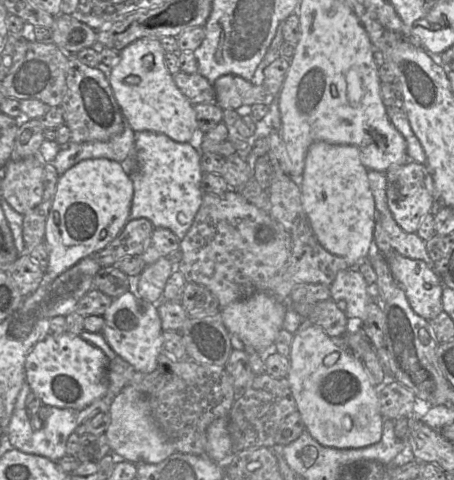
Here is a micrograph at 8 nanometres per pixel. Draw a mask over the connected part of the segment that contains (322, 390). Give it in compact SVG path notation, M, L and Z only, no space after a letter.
M311 323L310 326L303 330L298 330L292 339L290 357L290 367L287 375L287 380L294 397L297 411L299 412L302 421L305 425L305 429L311 434L311 436L322 446L336 448L336 449L359 449L369 447L380 441L383 431L383 417L380 412L379 405L379 388L381 386L375 386L372 384L372 379L365 368L364 364L359 358L354 356L348 350L343 350L337 346L333 339L328 336L325 331L318 325Z

